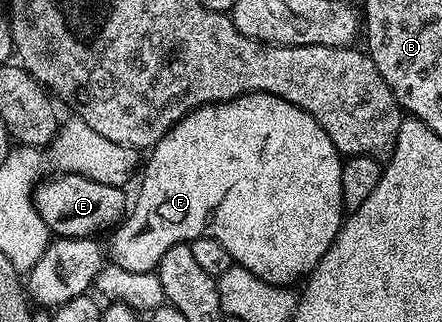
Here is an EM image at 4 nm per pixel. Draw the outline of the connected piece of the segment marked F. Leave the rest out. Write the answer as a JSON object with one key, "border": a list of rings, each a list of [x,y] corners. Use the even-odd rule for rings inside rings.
{"border":[[[250,92],[235,97],[232,101],[218,101],[215,105],[203,105],[191,113],[186,113],[156,145],[151,146],[146,154],[141,176],[138,178],[138,181],[140,180],[139,194],[133,197],[133,208],[126,214],[125,220],[114,226],[113,232],[110,234],[110,236],[112,235],[111,239],[106,241],[106,256],[109,258],[110,264],[125,267],[125,271],[151,275],[158,270],[161,255],[165,255],[165,251],[169,251],[169,247],[189,243],[201,236],[212,237],[217,239],[217,243],[221,243],[221,247],[225,247],[225,251],[229,251],[234,264],[244,265],[250,273],[257,275],[257,279],[270,285],[294,286],[296,284],[294,281],[302,282],[317,267],[317,263],[321,263],[325,251],[329,251],[333,239],[339,234],[339,229],[343,225],[345,216],[341,199],[341,167],[343,163],[344,158],[333,147],[329,135],[325,135],[321,123],[317,123],[317,119],[313,119],[311,113],[299,112],[298,107],[277,95]]]}

